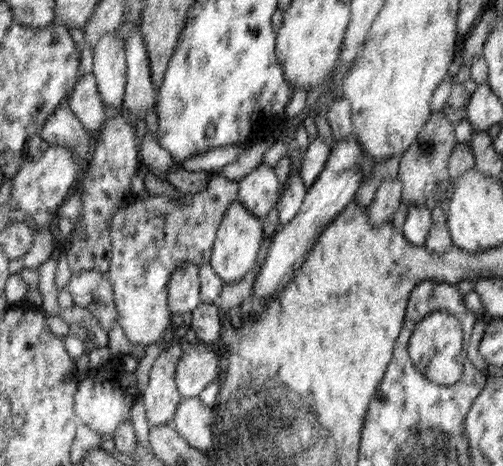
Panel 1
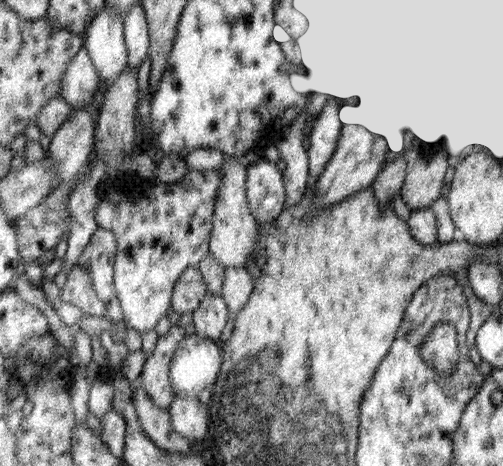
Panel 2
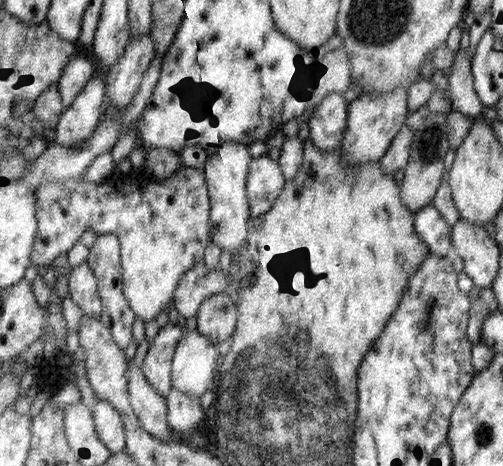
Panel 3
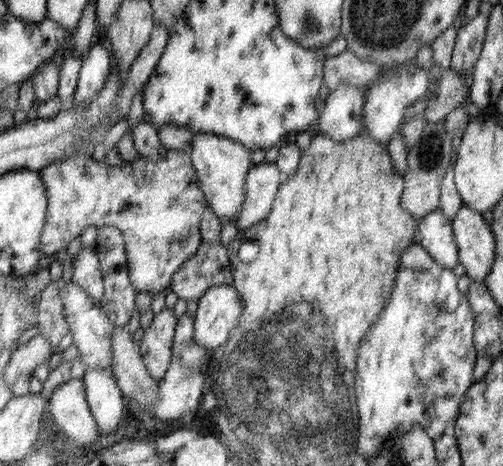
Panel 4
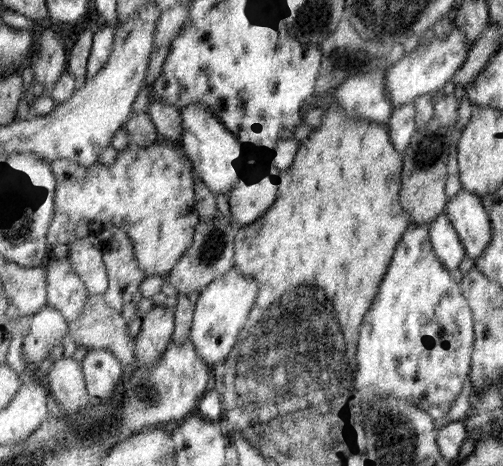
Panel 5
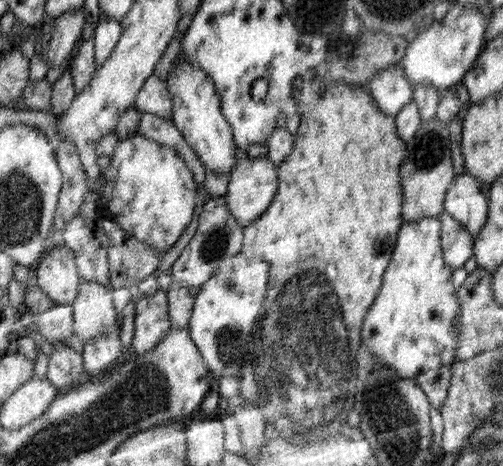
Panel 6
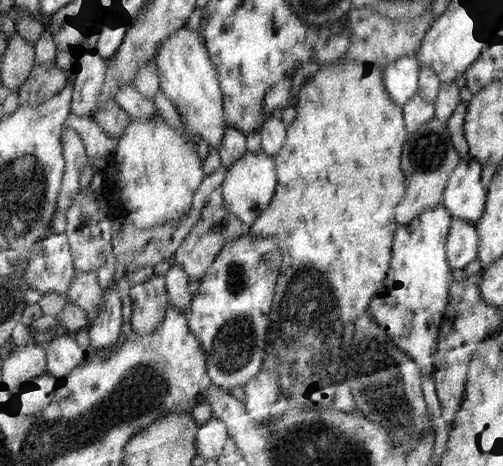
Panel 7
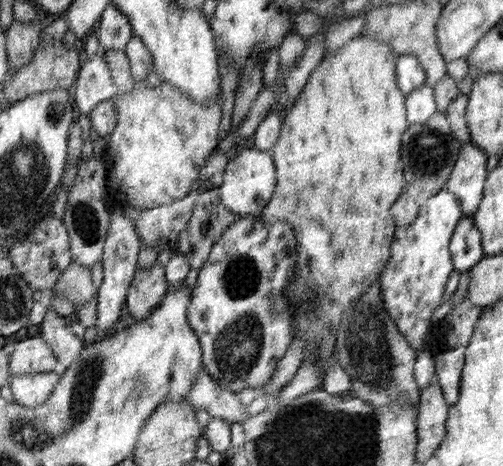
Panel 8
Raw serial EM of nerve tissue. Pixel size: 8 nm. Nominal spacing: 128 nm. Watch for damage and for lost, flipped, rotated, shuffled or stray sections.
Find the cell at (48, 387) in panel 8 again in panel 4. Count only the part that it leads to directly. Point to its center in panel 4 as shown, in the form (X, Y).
(12, 437)

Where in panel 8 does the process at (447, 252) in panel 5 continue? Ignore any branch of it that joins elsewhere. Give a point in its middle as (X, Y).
(467, 246)

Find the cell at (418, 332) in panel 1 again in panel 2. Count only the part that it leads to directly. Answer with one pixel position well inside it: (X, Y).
(442, 351)

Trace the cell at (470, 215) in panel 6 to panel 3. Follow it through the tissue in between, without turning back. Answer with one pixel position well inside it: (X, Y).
(482, 255)

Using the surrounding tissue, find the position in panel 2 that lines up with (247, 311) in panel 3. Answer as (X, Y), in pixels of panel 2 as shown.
(245, 306)

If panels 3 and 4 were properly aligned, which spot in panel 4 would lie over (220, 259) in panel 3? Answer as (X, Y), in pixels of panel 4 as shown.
(218, 254)

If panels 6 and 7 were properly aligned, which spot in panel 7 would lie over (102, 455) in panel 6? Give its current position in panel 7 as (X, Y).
(102, 455)

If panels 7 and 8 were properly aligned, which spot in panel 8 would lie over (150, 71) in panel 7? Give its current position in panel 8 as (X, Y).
(150, 71)

